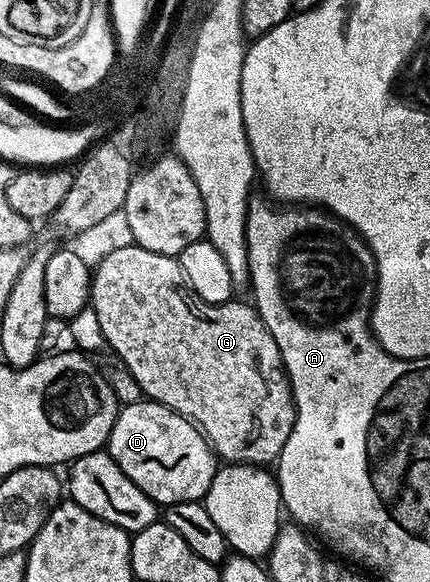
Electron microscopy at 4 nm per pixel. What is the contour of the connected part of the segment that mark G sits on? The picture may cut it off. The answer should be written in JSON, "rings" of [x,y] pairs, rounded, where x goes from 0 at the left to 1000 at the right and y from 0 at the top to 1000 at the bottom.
{"rings":[[[312,418],[293,419],[279,428],[253,430],[233,445],[230,457],[226,454],[219,457],[212,479],[207,529],[226,534],[226,550],[235,553],[235,569],[244,569],[251,601],[260,608],[267,605],[286,619],[279,620],[284,632],[295,634],[300,644],[309,644],[309,651],[319,651],[326,677],[340,687],[374,692],[384,699],[412,706],[426,716],[437,716],[467,739],[493,771],[500,773],[502,787],[549,799],[600,799],[605,802],[621,802],[647,794],[649,777],[663,768],[686,725],[686,687],[677,677],[677,653],[670,651],[667,641],[658,636],[653,603],[644,596],[635,576],[626,576],[626,569],[605,548],[591,522],[577,521],[572,515],[567,515],[570,519],[553,517],[553,514],[526,517],[519,524],[488,524],[474,517],[460,517],[437,497],[409,443],[365,438],[365,431],[337,431],[337,424]]]}

